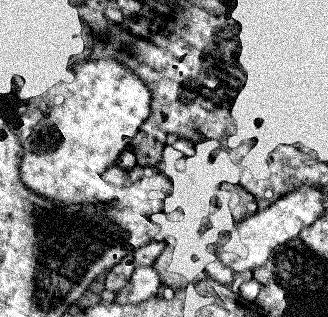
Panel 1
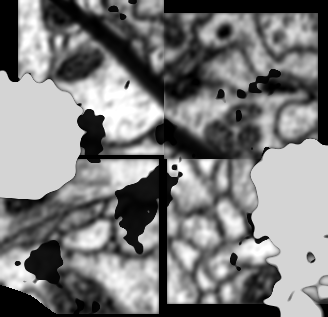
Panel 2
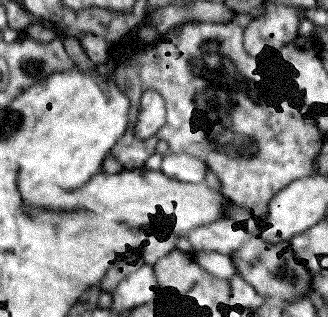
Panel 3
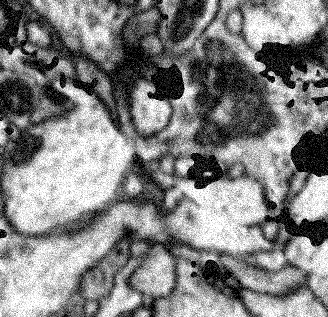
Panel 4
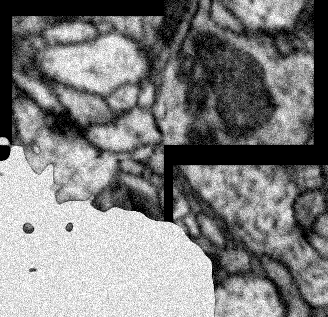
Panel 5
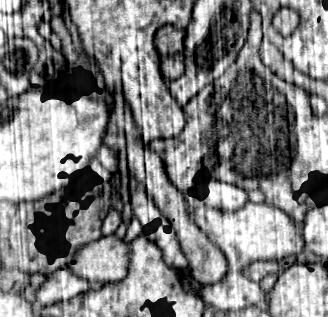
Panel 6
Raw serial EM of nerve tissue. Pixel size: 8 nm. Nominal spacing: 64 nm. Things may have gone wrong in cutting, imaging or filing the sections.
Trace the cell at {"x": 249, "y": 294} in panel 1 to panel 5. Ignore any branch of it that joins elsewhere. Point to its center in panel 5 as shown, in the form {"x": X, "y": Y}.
{"x": 137, "y": 130}

